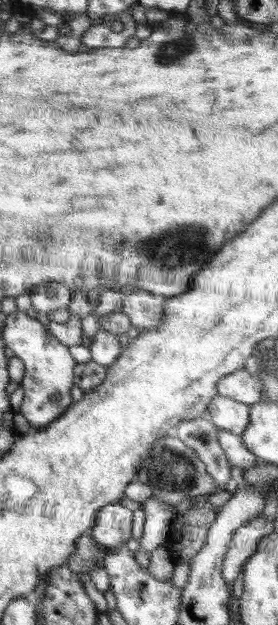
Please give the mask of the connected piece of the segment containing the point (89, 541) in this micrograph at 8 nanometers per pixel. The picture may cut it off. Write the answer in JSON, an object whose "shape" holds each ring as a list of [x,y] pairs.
{"shape":[[[90,532],[82,533],[76,541],[74,552],[69,556],[66,565],[74,575],[89,574],[97,564],[103,565],[105,553]]]}

